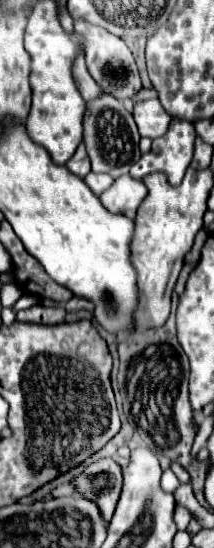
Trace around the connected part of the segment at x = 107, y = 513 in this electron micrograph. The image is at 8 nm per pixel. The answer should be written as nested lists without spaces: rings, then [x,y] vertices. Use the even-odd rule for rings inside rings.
[[[100,458],[98,462],[92,462],[78,478],[72,480],[72,484],[80,496],[98,506],[104,522],[112,518],[122,492],[122,468],[116,460]]]

